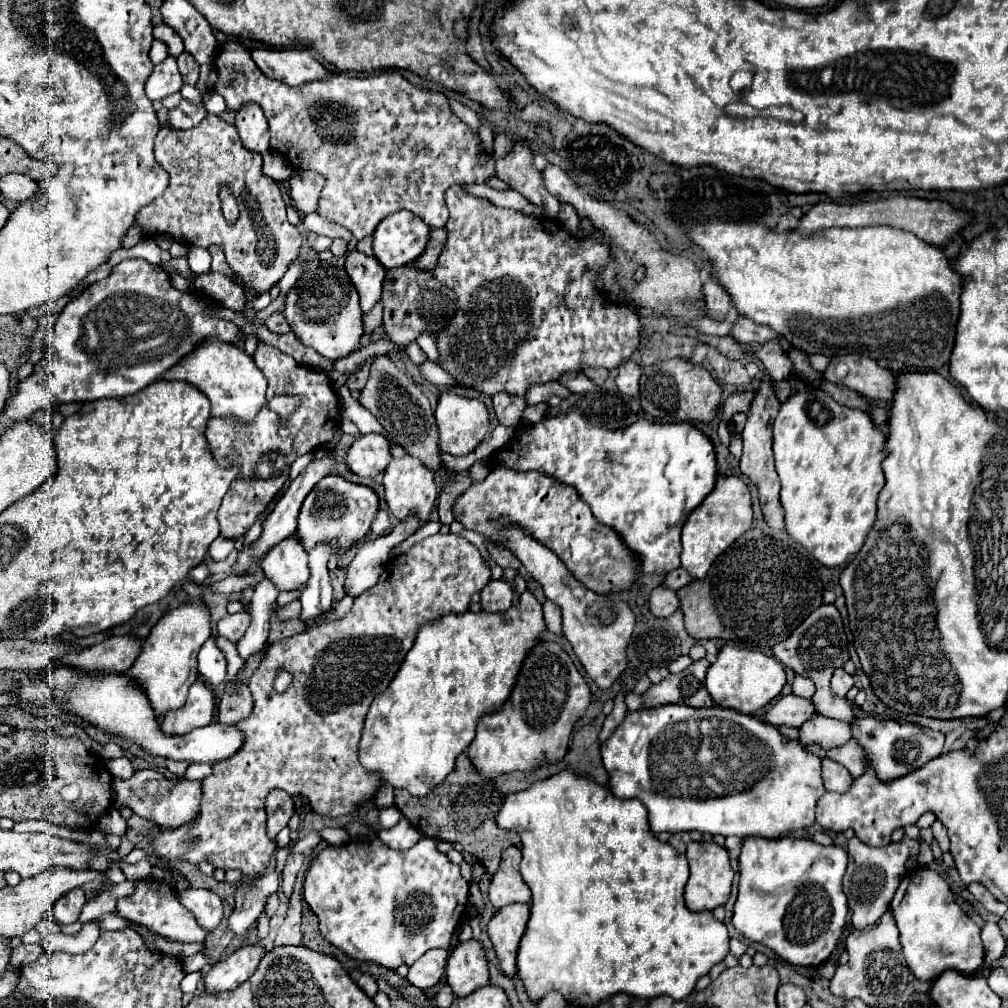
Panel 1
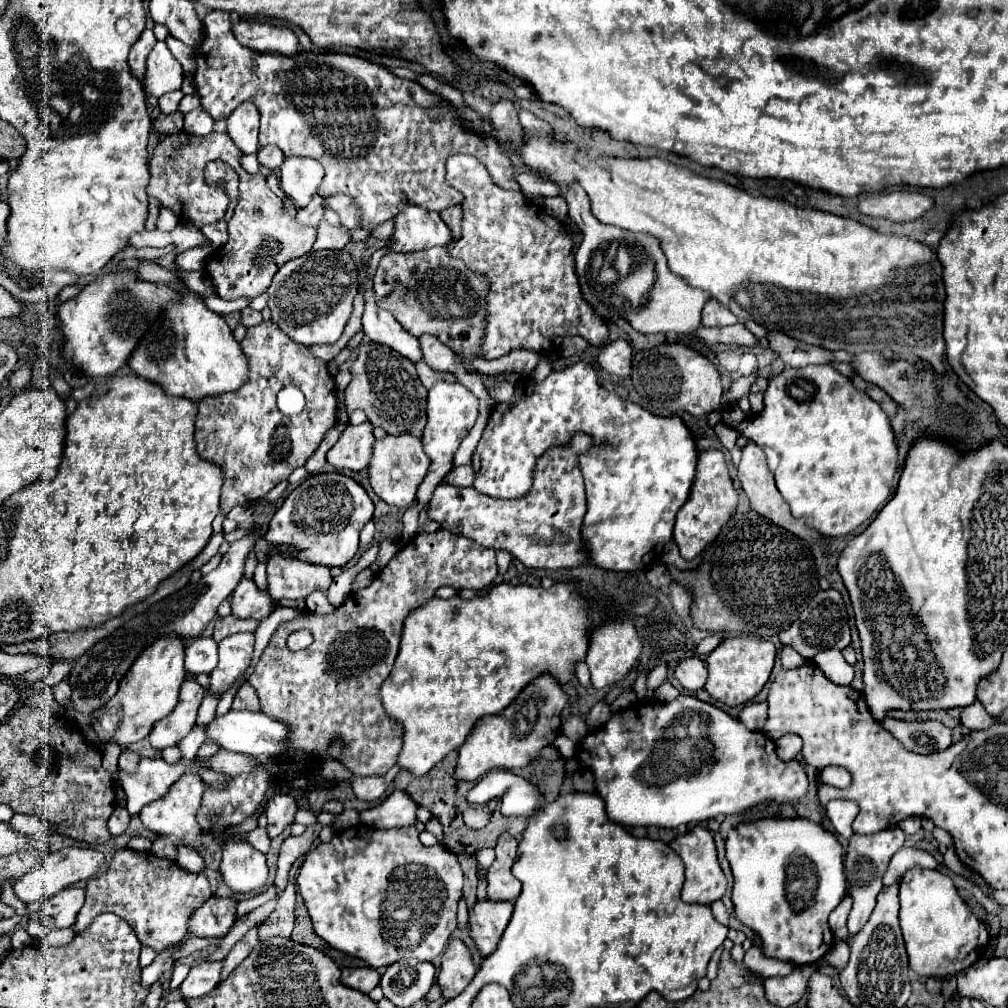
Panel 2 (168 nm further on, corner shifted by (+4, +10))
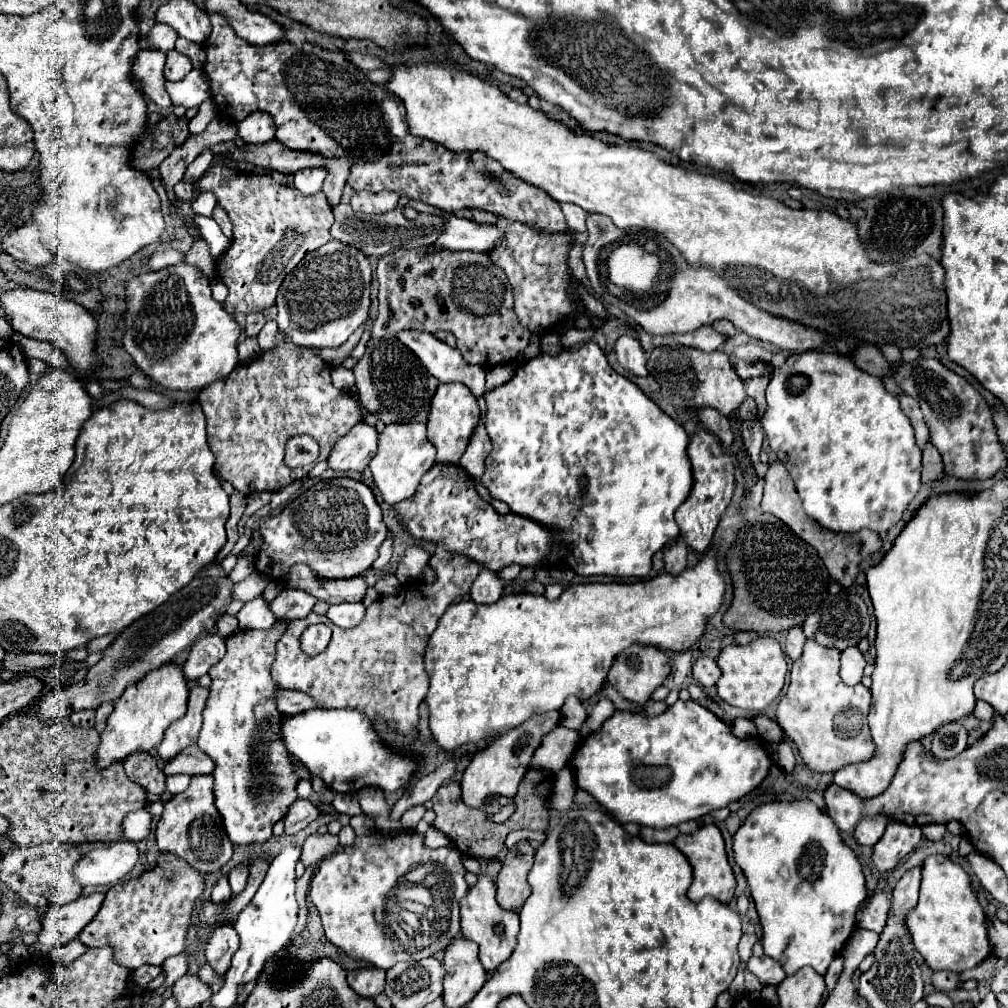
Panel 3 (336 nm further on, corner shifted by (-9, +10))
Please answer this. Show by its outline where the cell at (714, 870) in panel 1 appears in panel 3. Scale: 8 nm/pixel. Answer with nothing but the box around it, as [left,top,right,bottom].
[673,824,735,904]

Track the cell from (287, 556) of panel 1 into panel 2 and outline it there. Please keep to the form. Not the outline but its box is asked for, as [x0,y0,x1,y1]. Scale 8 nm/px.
[268,556,332,600]

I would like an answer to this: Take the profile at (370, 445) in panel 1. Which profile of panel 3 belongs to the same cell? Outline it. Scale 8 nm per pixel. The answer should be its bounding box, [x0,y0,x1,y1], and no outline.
[327,422,377,472]

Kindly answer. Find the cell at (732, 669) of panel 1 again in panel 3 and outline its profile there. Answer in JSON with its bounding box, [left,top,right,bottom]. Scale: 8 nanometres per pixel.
[717,638,787,712]

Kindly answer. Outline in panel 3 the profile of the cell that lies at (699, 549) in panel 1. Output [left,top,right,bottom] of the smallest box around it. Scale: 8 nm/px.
[675,430,735,554]

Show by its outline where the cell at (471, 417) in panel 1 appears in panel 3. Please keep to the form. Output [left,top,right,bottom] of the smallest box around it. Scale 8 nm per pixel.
[427,382,481,464]

